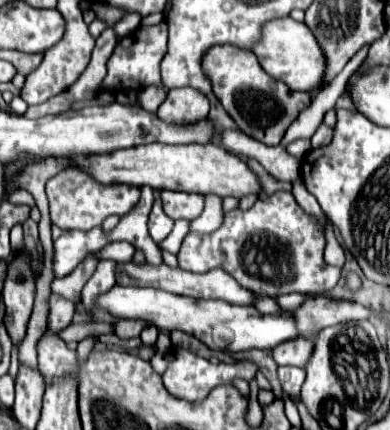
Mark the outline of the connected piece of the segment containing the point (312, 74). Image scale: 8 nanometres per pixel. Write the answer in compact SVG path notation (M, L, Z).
M291 17L265 23L263 39L253 47L253 53L257 55L259 63L271 77L283 81L293 91L315 93L323 85L325 71L327 71L327 57L323 49L319 47L319 43L315 41L315 35L311 33L311 29L307 29L305 23L293 21Z

